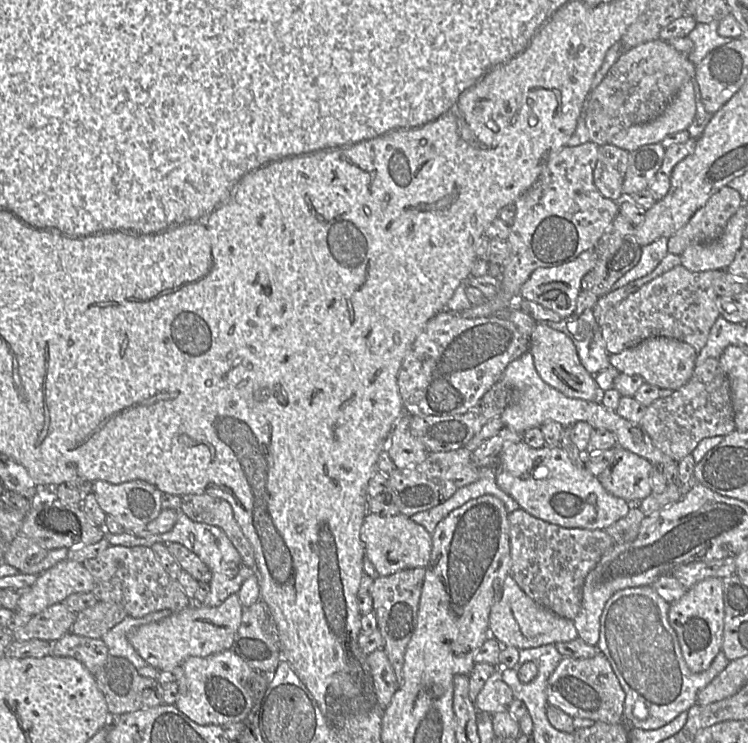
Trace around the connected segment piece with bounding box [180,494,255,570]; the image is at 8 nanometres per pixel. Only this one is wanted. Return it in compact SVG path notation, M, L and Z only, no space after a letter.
M188 494L181 496L180 512L197 523L221 528L239 552L243 563L255 570L253 548L236 522L227 501L207 494Z

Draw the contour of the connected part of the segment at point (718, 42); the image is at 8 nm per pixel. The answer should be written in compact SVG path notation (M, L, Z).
M714 20L709 23L697 23L688 37L694 43L693 50L688 58L697 65L712 50L727 44L732 38L720 36L718 26L720 21Z

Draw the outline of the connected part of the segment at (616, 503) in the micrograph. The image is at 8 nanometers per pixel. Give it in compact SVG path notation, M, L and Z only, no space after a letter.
M522 440L499 455L495 469L497 486L530 515L570 529L605 530L626 516L631 503L607 492L586 468L575 466L559 446L531 448Z

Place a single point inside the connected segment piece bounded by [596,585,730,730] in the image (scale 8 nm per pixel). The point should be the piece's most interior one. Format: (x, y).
(636, 637)

